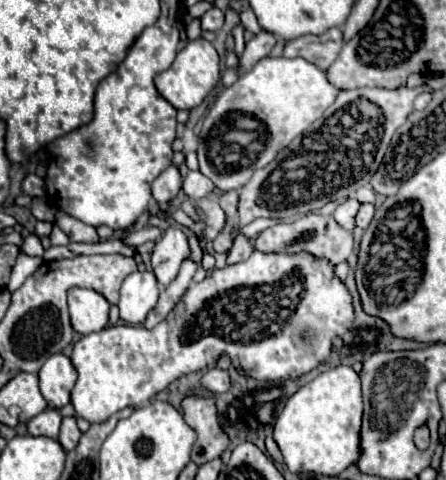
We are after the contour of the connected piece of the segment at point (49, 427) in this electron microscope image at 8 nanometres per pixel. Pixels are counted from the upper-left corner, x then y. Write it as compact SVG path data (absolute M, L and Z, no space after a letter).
M44 409L40 415L32 417L26 425L28 425L28 433L34 435L34 437L58 439L58 435L60 435L60 423L62 423L60 413L56 413L54 409Z

